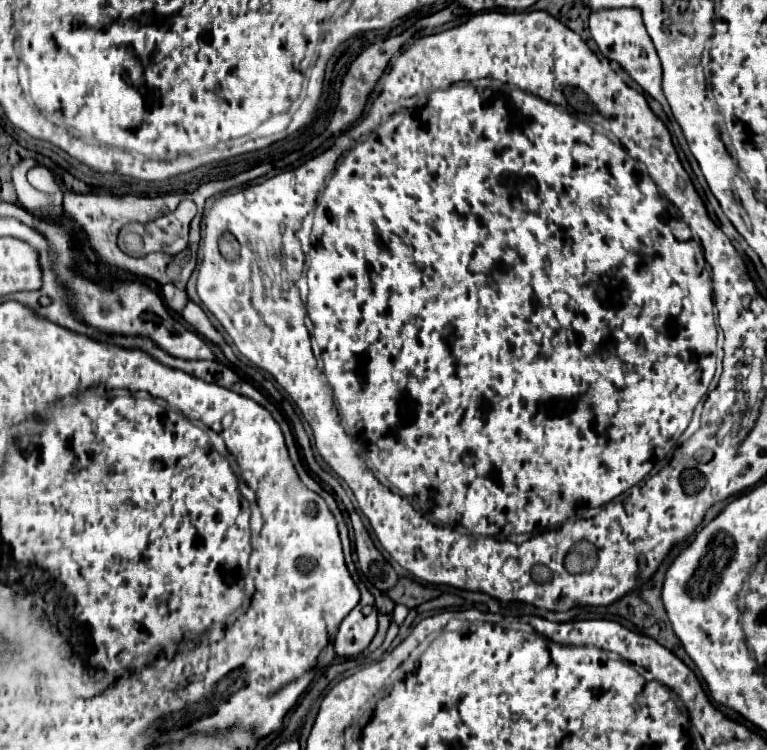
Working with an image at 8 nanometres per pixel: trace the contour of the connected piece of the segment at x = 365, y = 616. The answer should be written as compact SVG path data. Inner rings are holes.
M360 586L360 590L360 604L342 620L338 636L334 640L336 654L344 658L360 654L372 642L378 628L378 610L374 604L374 596L366 590L366 586Z

